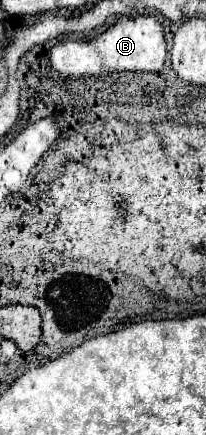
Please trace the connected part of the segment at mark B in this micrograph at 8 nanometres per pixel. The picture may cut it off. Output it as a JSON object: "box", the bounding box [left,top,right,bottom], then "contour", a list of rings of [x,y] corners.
{"box":[51,17,165,79],"contour":[[[149,17],[121,19],[113,27],[109,27],[99,39],[91,43],[83,41],[61,41],[51,49],[51,67],[65,79],[81,79],[95,77],[103,71],[121,73],[121,71],[143,71],[143,73],[159,73],[165,63],[165,35],[163,25]]]}

